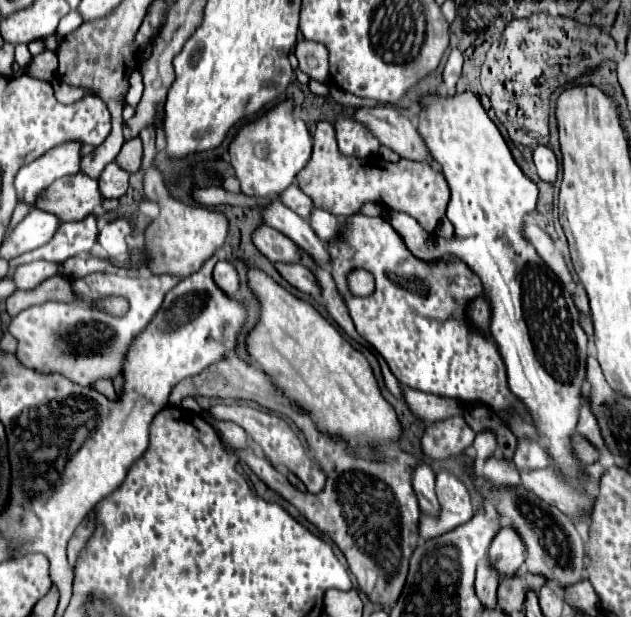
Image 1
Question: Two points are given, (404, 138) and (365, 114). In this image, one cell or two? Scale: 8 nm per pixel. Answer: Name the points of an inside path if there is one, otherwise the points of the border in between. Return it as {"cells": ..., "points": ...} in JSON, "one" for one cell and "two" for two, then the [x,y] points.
{"cells":"one","points":[[385,129]]}

